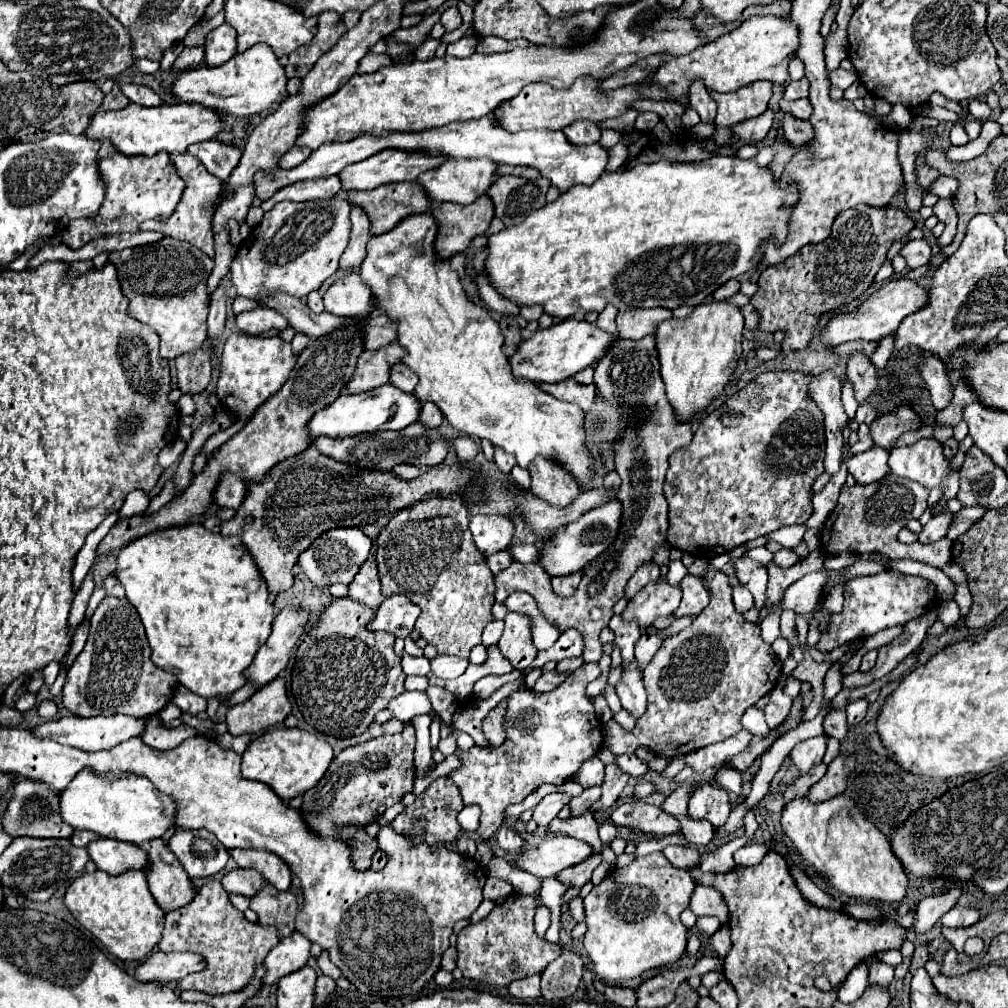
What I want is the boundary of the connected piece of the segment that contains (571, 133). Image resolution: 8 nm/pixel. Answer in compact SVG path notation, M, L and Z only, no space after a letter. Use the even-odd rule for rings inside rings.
M580 120L580 122L574 122L572 126L566 126L562 132L566 134L568 142L574 146L586 146L600 140L600 128L594 122Z

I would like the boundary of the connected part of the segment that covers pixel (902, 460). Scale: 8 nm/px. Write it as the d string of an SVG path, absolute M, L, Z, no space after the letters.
M922 438L912 446L890 452L890 472L920 482L928 490L944 484L944 498L956 498L958 472L950 472L950 460L942 456L942 444Z

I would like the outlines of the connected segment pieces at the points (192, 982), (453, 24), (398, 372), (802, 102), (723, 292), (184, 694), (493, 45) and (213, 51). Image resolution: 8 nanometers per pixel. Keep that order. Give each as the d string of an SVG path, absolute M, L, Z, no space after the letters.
M218 880L206 882L192 904L176 912L168 912L164 924L164 936L158 944L162 952L198 952L208 960L206 970L190 974L178 982L180 990L200 990L206 994L236 992L252 980L256 962L266 958L266 954L278 944L278 934L272 928L248 922L244 914L230 904L228 892Z
M448 8L448 10L442 14L440 22L446 26L446 30L448 30L448 32L456 30L456 28L462 24L462 18L460 18L460 12L458 12L458 8Z
M394 366L392 368L392 380L390 384L400 386L404 392L414 392L416 384L418 384L418 376L408 368L408 366Z
M800 98L800 100L780 100L780 110L784 114L792 114L794 118L800 118L800 120L808 120L810 114L812 114L812 104L808 98Z
M730 280L724 286L720 286L720 290L716 290L716 294L712 298L714 300L726 300L726 298L730 298L736 292L738 292L738 284L736 284L736 280Z
M176 686L176 692L174 692L172 702L174 702L182 712L188 712L188 714L204 712L206 706L208 706L206 698L200 698L200 696L192 694L186 686Z
M488 36L488 38L478 38L478 48L476 52L482 52L482 54L492 54L492 52L508 52L516 46L528 46L530 42L520 38L520 40L502 40L502 38L494 38L494 36Z
M230 24L214 28L206 38L206 58L208 66L220 66L236 54L236 30Z

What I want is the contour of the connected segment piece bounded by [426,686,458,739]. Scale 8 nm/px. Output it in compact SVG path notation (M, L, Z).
M428 686L426 690L430 694L430 702L432 702L432 708L434 712L443 721L440 729L440 737L446 738L450 734L450 720L452 720L452 714L458 710L458 704L456 704L456 698L452 692L448 692L446 688L440 688L440 686Z

